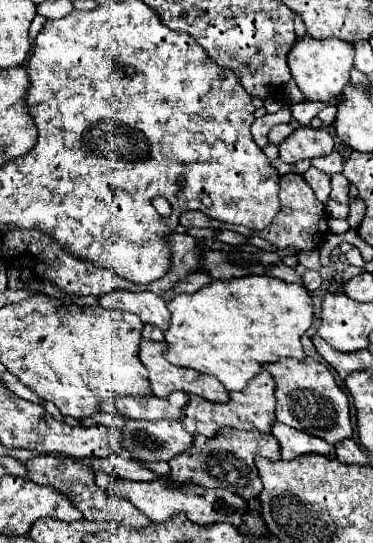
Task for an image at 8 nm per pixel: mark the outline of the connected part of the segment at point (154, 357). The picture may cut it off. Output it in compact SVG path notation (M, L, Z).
M142 341L140 345L140 361L148 369L152 393L158 397L168 397L174 391L186 391L188 395L198 395L216 403L230 401L230 393L226 387L210 375L202 375L194 369L170 365L164 357L168 345L158 341Z

